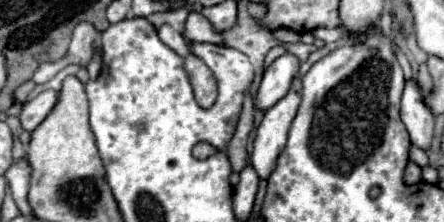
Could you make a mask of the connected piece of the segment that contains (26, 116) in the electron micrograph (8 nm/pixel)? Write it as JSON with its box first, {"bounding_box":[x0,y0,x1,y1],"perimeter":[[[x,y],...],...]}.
{"bounding_box":[20,90,56,132],"perimeter":[[[46,90],[40,96],[36,96],[34,100],[28,100],[22,104],[22,112],[20,112],[20,126],[28,132],[32,132],[46,116],[48,112],[54,108],[56,102],[56,92],[54,90]]]}

